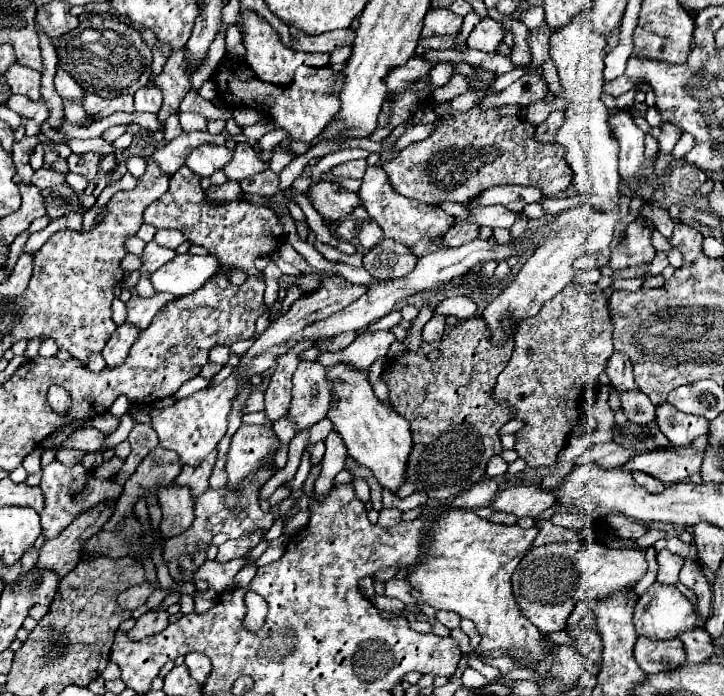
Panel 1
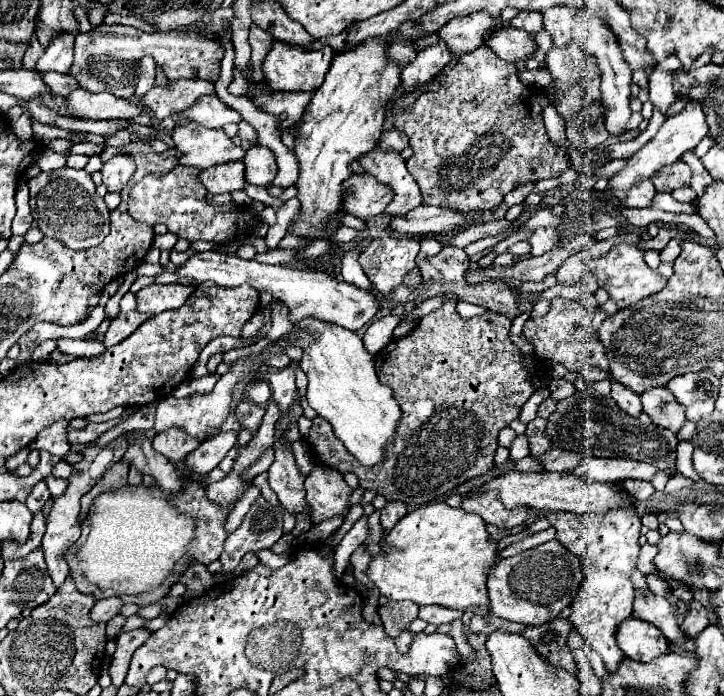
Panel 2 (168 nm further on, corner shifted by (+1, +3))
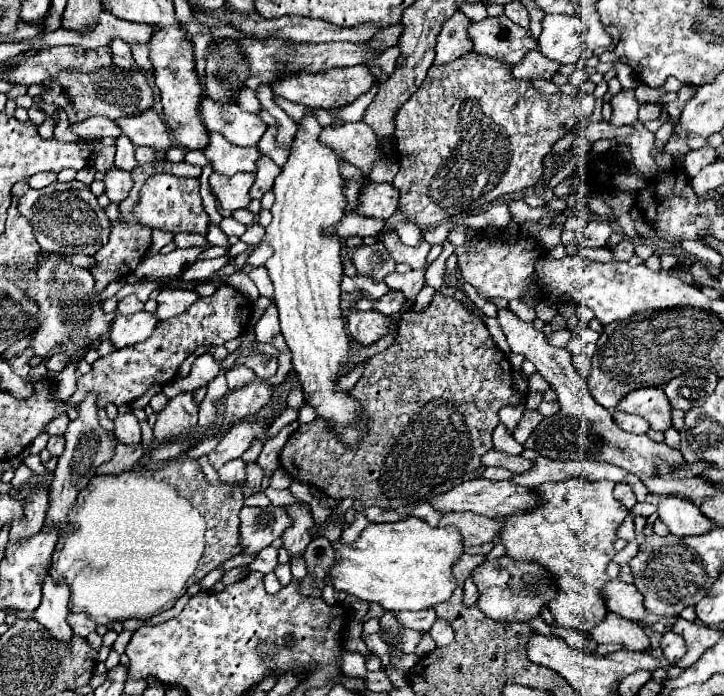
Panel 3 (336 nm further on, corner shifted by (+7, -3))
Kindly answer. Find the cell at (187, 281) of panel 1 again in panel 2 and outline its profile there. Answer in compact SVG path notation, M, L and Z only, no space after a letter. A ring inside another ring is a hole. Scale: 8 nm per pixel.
M205 251L191 255L183 265L175 269L179 277L189 277L197 283L213 281L221 287L239 287L243 283L255 287L257 291L267 291L273 297L281 299L289 309L289 323L295 325L305 317L329 321L335 325L341 325L351 331L359 331L363 325L367 325L373 315L379 309L379 297L357 289L355 285L347 281L339 281L333 275L325 271L311 271L311 269L293 269L285 265L263 265L257 261L245 261L237 255L229 253L217 253L217 251Z

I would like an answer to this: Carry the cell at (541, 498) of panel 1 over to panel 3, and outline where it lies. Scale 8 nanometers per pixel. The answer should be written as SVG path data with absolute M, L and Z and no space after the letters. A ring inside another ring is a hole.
M445 513L437 525L439 527L445 527L445 525L457 527L465 545L489 543L493 537L497 537L497 533L501 529L499 521L477 515L477 513Z

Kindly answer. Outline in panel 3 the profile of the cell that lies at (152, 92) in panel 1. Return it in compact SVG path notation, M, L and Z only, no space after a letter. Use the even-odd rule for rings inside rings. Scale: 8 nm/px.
M113 39L113 41L109 43L109 49L111 49L111 59L113 59L113 63L115 63L117 67L121 67L123 71L133 69L135 61L133 61L133 57L131 57L131 49L129 49L129 45L127 45L125 41L121 41L121 39Z

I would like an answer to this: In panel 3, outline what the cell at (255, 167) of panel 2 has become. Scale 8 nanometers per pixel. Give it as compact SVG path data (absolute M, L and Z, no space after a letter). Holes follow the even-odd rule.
M263 155L263 157L257 161L255 183L253 183L251 191L249 191L251 197L253 197L253 199L261 199L267 191L271 191L277 173L281 173L281 167L277 167L267 155Z

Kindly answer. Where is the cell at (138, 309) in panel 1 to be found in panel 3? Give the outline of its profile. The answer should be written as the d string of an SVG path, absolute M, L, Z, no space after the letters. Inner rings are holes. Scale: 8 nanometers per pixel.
M165 287L159 295L157 295L157 311L155 315L159 319L169 319L173 315L183 313L185 309L189 309L195 301L199 299L199 295L191 289L177 289L177 287Z

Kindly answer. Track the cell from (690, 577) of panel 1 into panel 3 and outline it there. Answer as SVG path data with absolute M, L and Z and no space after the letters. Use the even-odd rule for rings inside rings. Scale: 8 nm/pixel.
M673 631L663 633L663 637L661 637L661 649L663 649L665 661L671 663L671 665L675 665L685 655L685 651L687 651L683 637L673 633Z

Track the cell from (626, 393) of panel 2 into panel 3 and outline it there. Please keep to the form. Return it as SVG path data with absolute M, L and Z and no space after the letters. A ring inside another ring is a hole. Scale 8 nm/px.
M613 411L613 419L615 423L627 431L627 433L637 433L637 435L643 435L649 431L649 423L637 415L629 415L629 413L621 413L621 411Z

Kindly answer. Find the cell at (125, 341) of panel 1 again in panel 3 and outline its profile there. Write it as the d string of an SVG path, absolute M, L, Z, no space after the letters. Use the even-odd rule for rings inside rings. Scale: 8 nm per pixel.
M139 311L139 313L127 315L127 317L119 315L111 325L109 339L117 345L117 349L123 349L123 347L145 341L153 333L155 325L157 325L155 313Z

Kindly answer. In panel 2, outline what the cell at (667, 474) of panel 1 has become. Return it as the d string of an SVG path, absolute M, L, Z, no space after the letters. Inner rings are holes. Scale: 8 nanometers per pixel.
M587 457L575 471L575 475L587 477L591 481L625 481L625 479L645 479L649 481L657 471L651 463L635 463L629 459L607 459L607 457Z

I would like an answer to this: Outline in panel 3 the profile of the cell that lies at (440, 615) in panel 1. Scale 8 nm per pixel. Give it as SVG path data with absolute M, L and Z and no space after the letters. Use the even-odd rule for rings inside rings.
M423 609L423 611L395 611L393 613L395 619L403 625L403 627L409 627L409 629L415 629L415 631L429 631L431 625L435 623L437 615L433 609Z

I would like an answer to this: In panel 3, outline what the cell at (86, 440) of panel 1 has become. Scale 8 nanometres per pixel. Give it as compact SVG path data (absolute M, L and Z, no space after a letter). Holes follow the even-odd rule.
M59 435L59 437L49 437L47 441L47 451L53 455L53 457L59 457L63 453L63 445L65 445L65 437Z

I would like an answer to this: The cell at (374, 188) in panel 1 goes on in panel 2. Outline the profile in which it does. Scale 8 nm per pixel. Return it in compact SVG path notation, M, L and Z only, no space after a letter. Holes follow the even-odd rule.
M379 147L371 153L361 155L361 165L365 173L379 179L379 183L389 185L393 195L393 201L385 207L385 215L399 217L407 211L413 211L415 207L423 205L421 191L413 177L409 175L405 161L399 157L399 151L381 151Z

